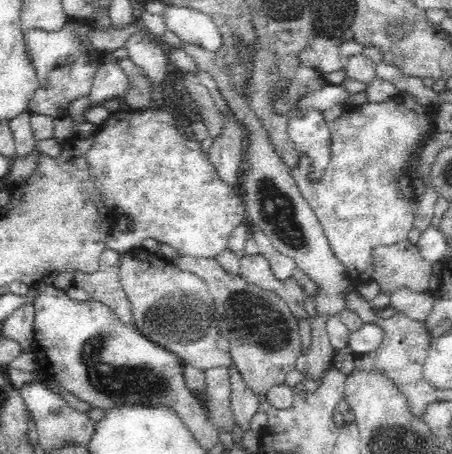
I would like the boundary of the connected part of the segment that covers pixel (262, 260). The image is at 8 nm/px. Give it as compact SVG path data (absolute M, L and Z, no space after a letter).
M258 253L254 257L242 259L242 279L250 285L260 287L260 289L278 293L278 297L282 297L282 301L286 301L286 305L290 307L290 311L294 313L294 317L298 321L308 319L308 315L306 315L308 313L306 289L296 279L278 281L276 275L272 273L272 261L266 259L264 255Z

